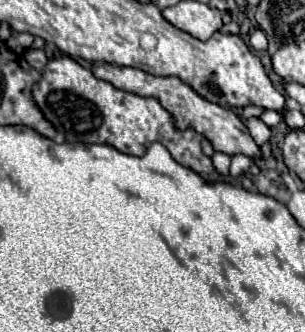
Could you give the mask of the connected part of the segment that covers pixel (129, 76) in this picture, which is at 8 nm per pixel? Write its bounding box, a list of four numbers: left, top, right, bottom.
[90,63,260,159]

